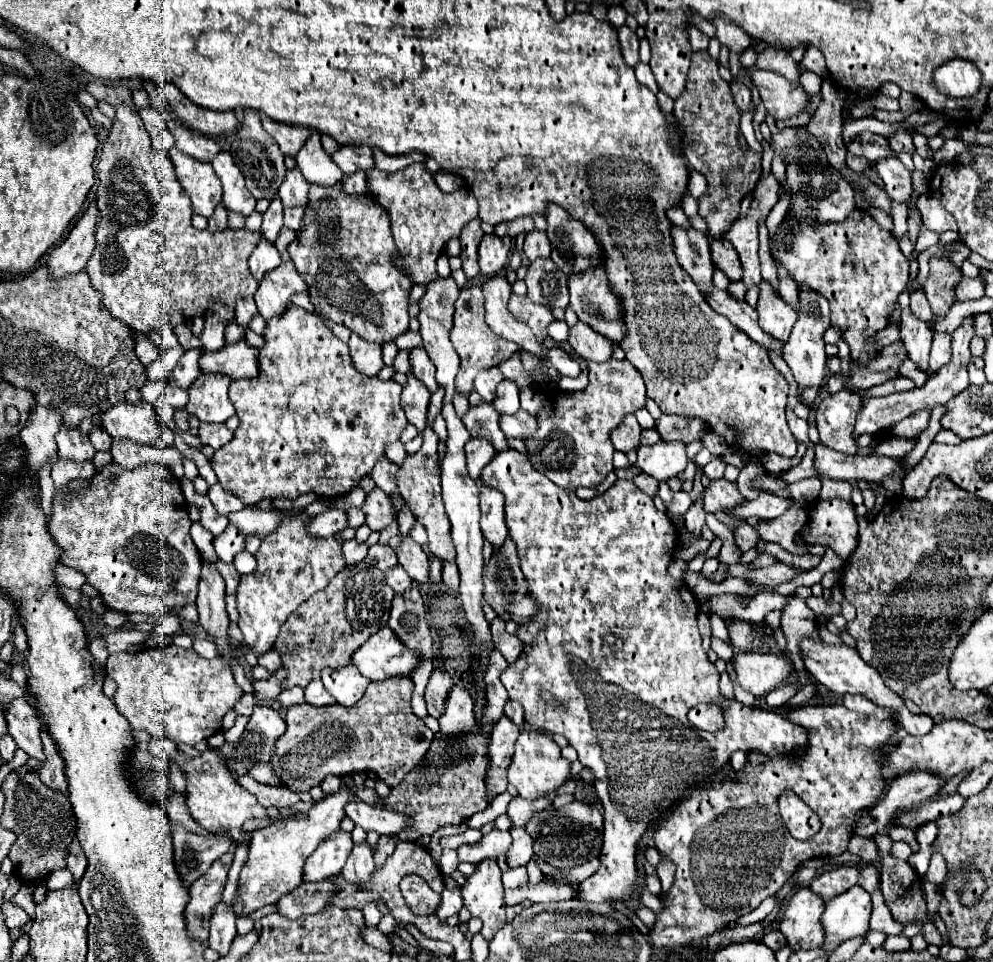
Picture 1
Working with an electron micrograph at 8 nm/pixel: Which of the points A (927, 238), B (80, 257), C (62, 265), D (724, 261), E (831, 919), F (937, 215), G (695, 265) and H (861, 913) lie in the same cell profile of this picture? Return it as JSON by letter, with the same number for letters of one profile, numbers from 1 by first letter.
{"A":1,"B":2,"C":2,"D":3,"E":4,"F":5,"G":6,"H":4}

